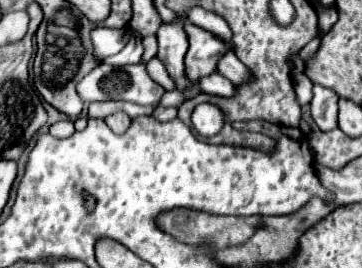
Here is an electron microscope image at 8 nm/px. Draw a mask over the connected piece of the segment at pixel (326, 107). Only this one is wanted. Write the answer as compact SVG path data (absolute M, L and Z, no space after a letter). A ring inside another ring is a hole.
M313 85L313 99L309 103L313 121L321 131L337 129L337 101L339 95L323 85Z

